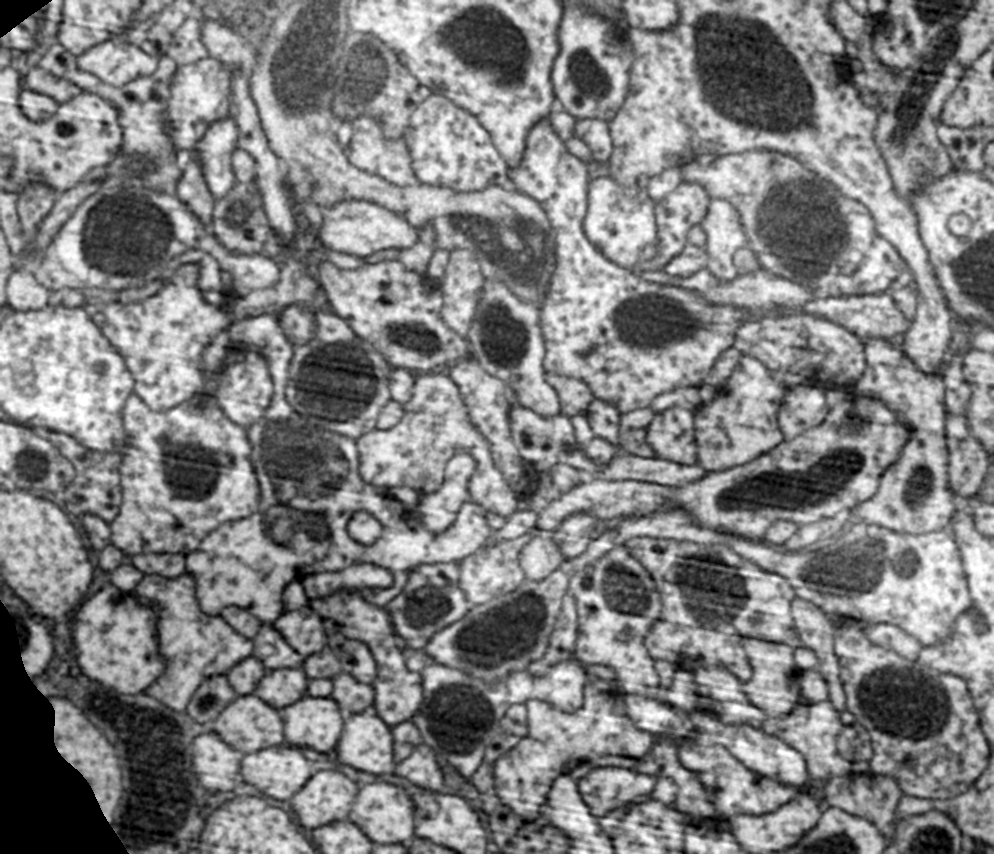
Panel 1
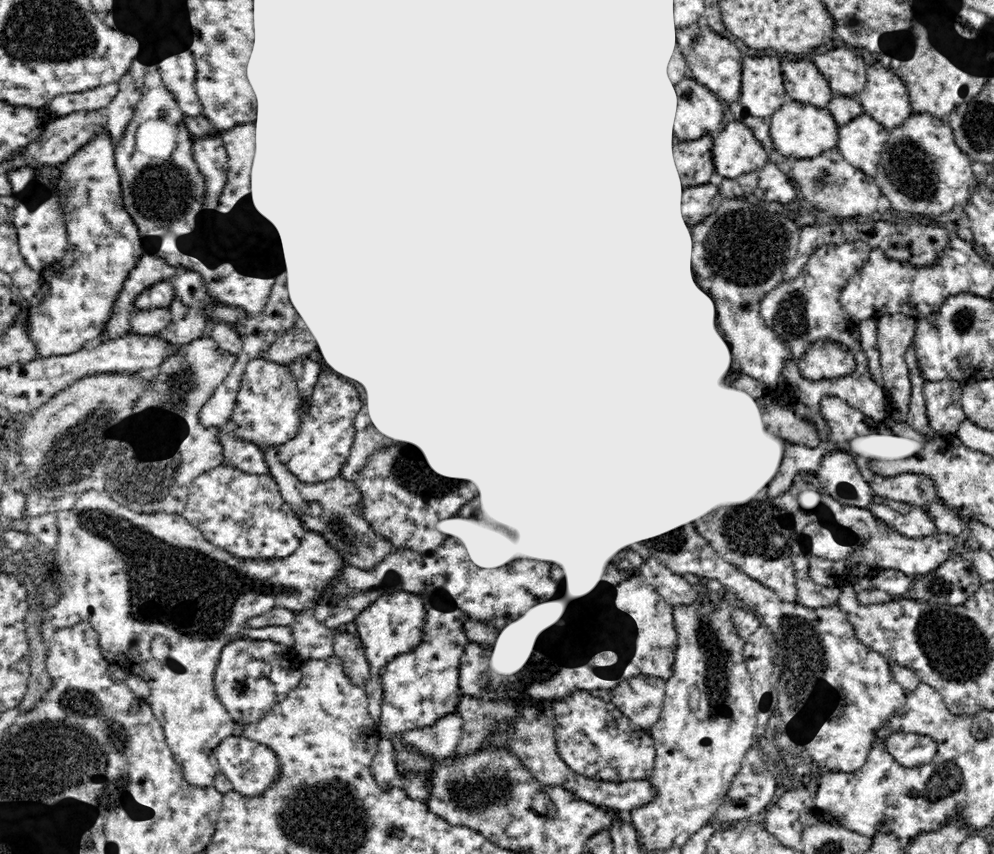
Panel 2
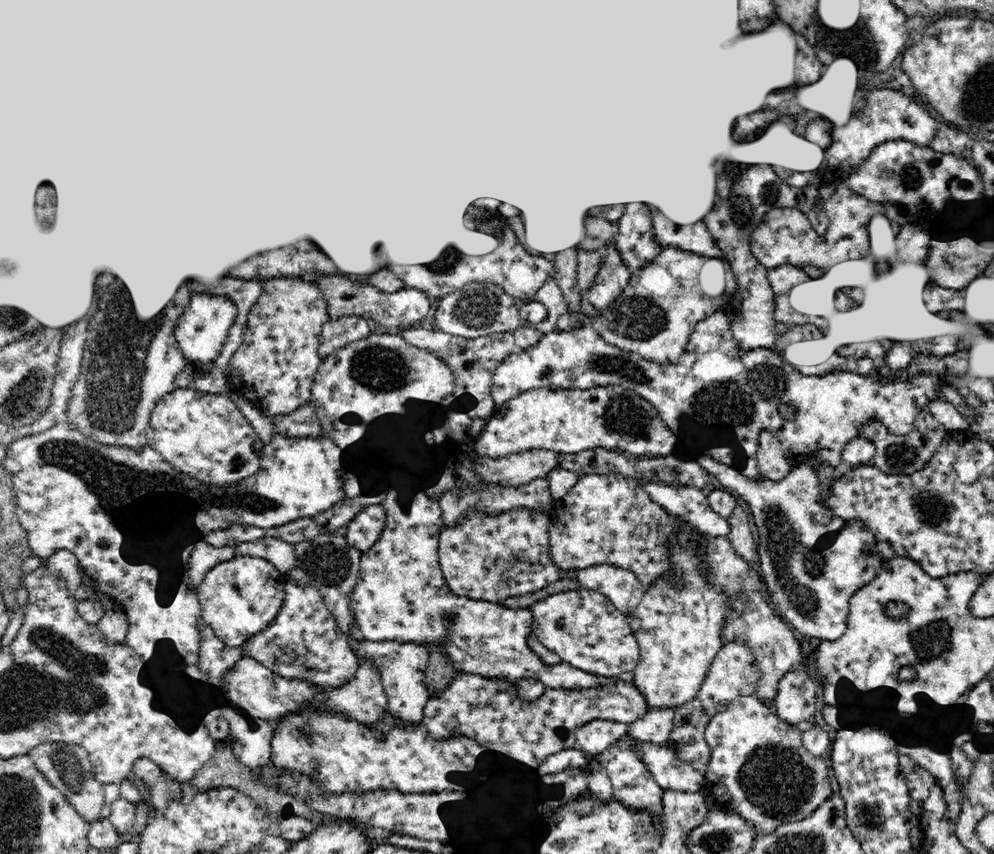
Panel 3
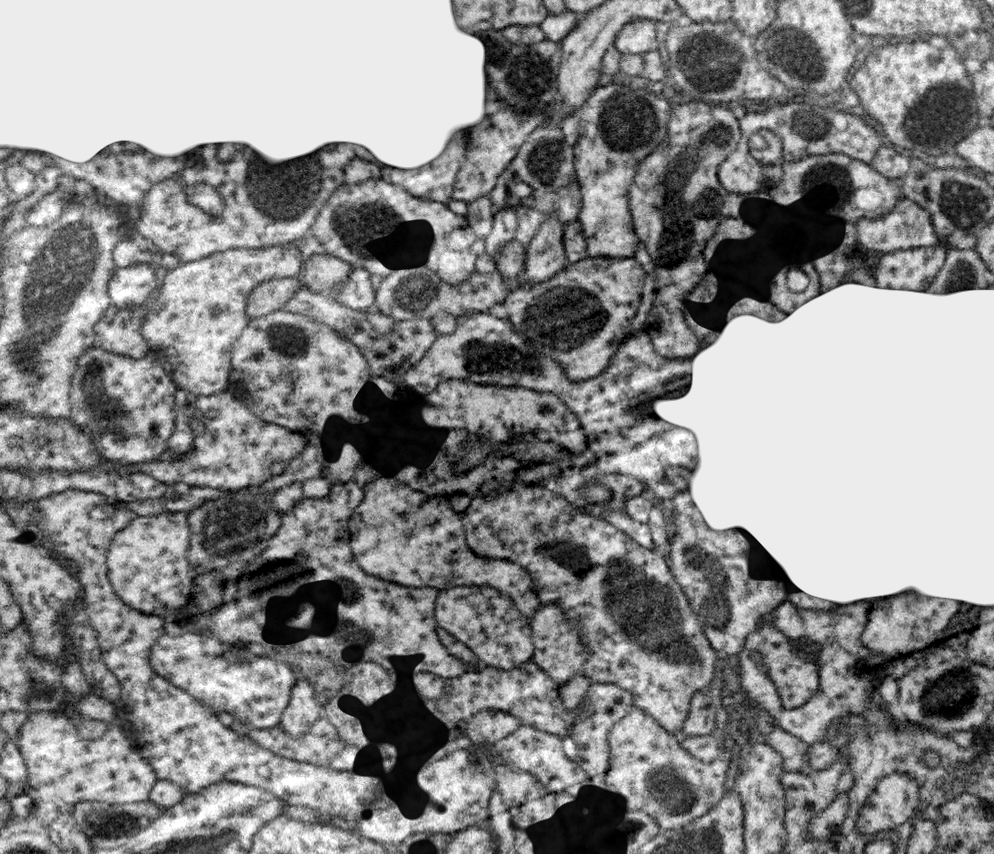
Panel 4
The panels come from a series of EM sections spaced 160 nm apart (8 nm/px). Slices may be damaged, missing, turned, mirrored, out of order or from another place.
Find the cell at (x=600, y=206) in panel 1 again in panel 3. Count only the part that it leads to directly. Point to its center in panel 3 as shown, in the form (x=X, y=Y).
(x=365, y=530)

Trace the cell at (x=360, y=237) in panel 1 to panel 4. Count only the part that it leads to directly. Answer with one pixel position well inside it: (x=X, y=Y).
(x=129, y=288)

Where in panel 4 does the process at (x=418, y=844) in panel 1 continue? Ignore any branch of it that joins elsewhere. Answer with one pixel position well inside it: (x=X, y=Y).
(x=753, y=13)

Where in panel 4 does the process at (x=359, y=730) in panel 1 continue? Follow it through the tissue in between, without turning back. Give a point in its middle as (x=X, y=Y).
(x=640, y=37)

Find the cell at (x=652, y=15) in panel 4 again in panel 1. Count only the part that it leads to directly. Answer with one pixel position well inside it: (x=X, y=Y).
(x=353, y=696)

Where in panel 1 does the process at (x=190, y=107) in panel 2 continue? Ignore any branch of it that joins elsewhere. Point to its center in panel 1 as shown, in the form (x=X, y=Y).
(x=25, y=294)

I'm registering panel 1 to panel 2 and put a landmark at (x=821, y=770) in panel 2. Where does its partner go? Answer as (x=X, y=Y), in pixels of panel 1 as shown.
(x=950, y=529)

